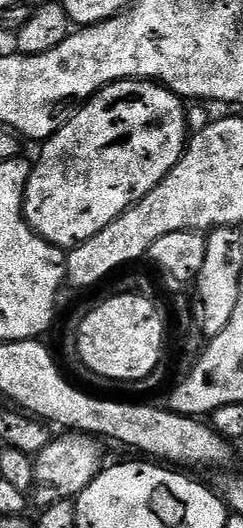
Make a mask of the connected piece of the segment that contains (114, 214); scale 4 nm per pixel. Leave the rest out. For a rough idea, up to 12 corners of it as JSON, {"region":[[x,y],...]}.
{"region":[[112,81],[42,142],[31,230],[70,251],[187,147],[184,102]]}

